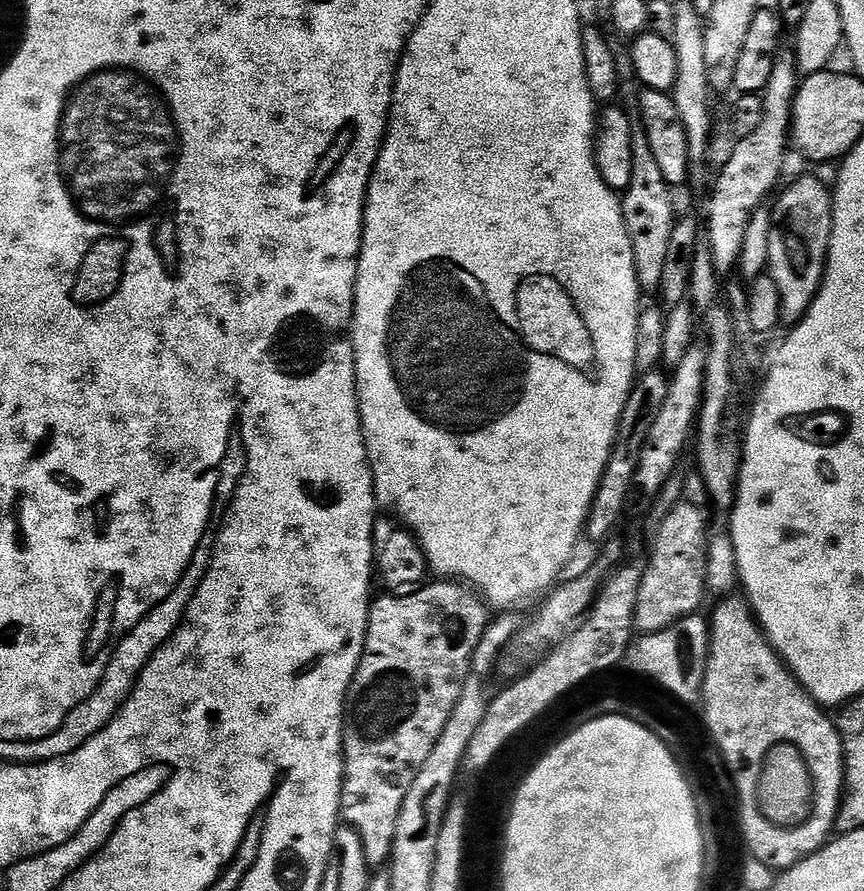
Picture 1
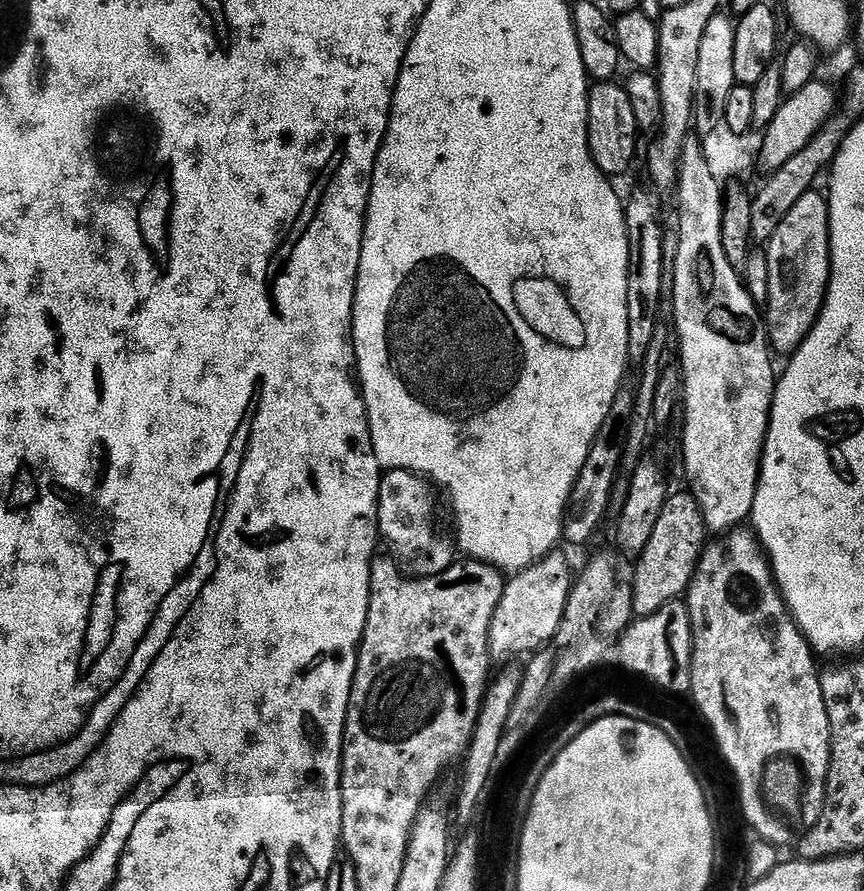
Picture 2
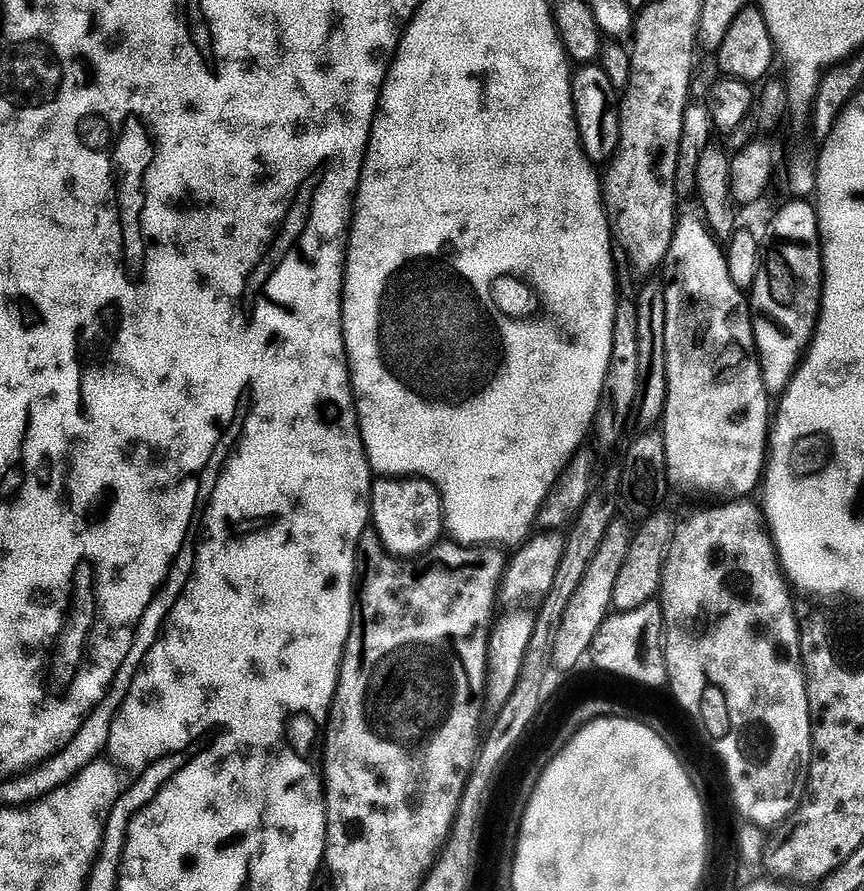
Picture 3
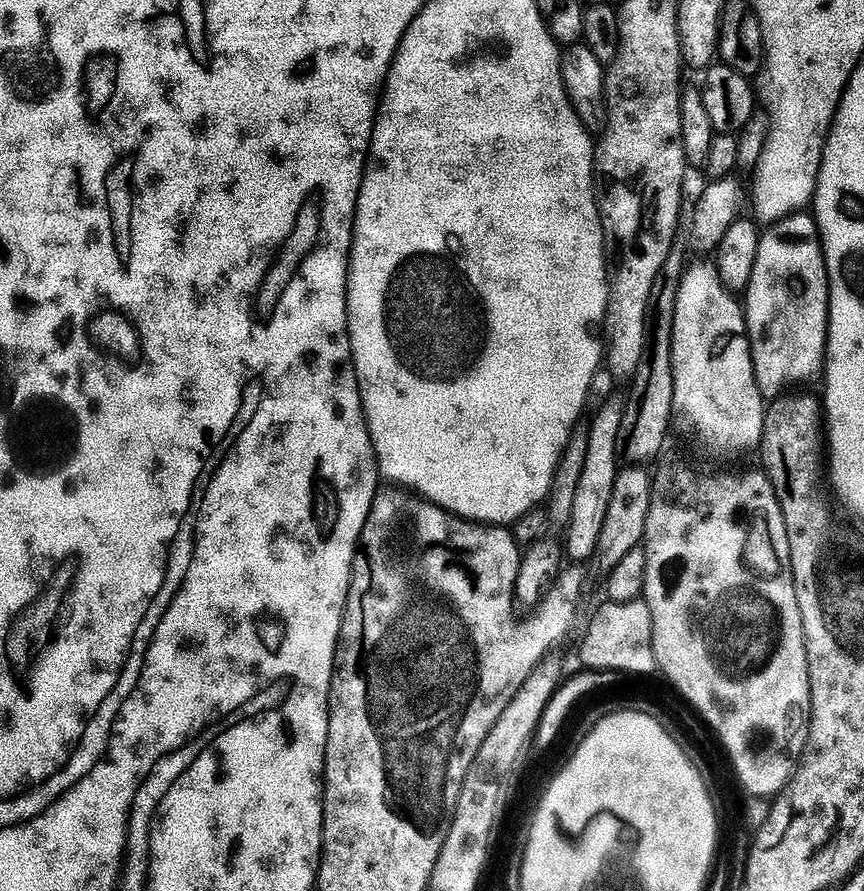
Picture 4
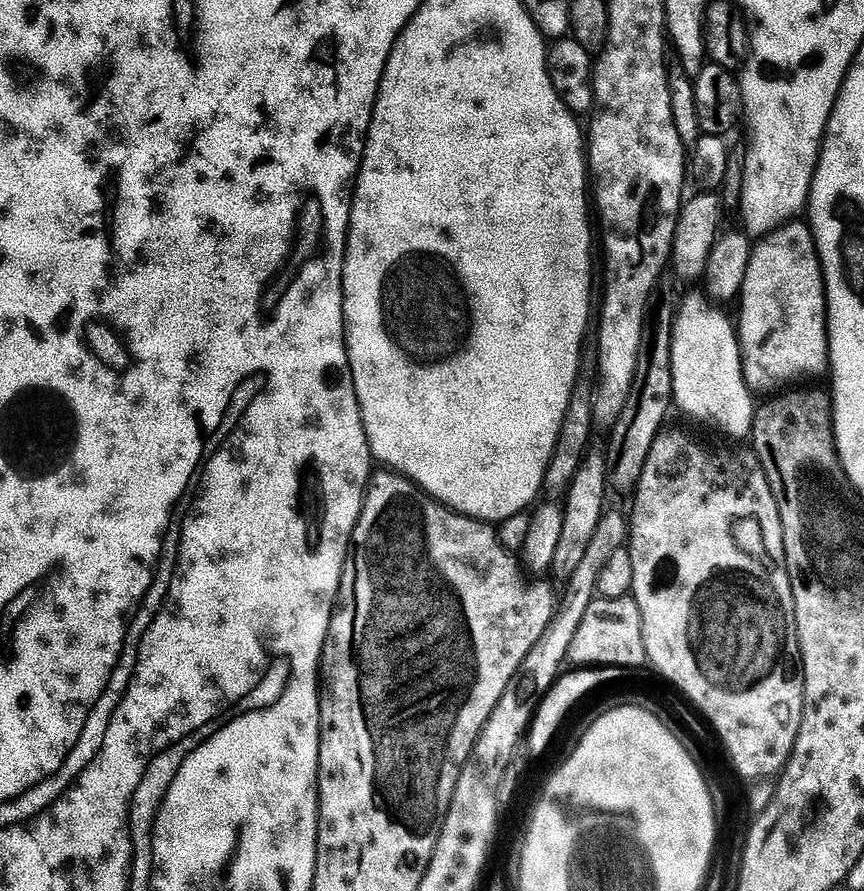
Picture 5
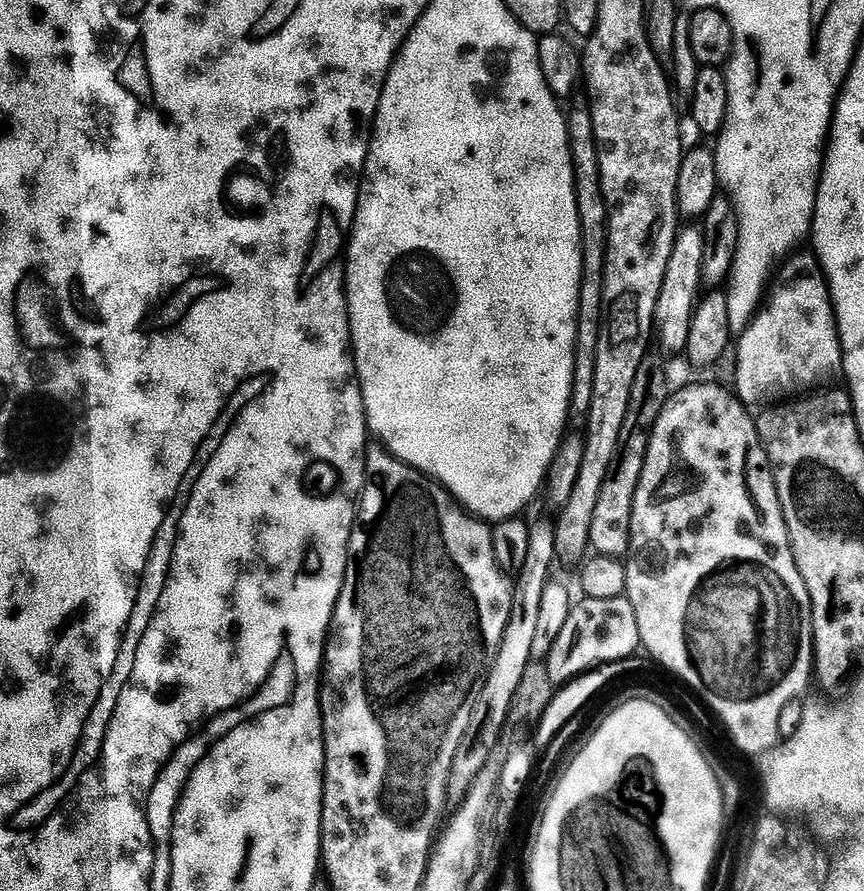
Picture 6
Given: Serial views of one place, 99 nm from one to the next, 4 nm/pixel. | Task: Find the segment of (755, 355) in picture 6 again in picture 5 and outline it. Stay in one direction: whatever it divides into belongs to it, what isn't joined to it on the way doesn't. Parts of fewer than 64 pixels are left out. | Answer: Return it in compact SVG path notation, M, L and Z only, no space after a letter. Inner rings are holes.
M807 223L785 224L753 247L742 291L743 300L738 333L743 349L744 380L753 394L761 392L761 397L771 397L795 385L792 384L795 380L816 376L823 368L825 371L829 367L828 296L824 292L824 271L816 252L816 239Z

